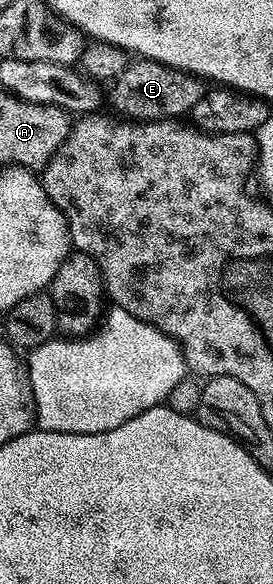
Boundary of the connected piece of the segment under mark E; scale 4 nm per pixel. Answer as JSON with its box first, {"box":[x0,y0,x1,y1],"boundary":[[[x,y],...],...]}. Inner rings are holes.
{"box":[108,59,208,121],"boundary":[[[134,59],[131,60],[129,67],[127,67],[124,72],[121,73],[119,77],[115,77],[112,82],[112,88],[114,90],[109,90],[108,97],[114,100],[114,105],[119,114],[125,115],[131,121],[169,121],[171,119],[182,119],[189,114],[191,107],[193,107],[196,103],[200,103],[200,99],[205,95],[206,90],[208,88],[207,82],[203,80],[203,78],[198,77],[195,73],[187,73],[185,69],[177,69],[176,67],[168,67],[164,63],[160,63],[159,61],[147,61],[145,59]]]}

